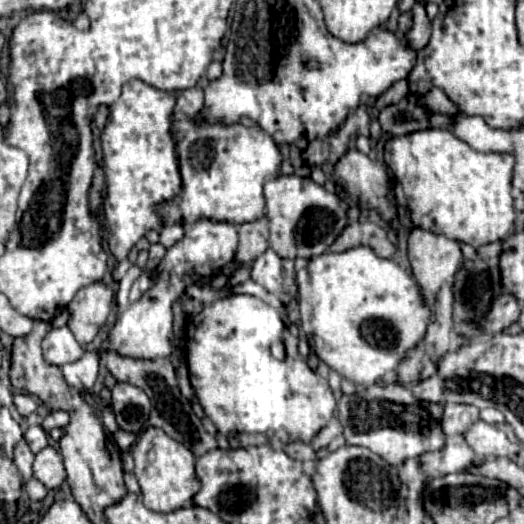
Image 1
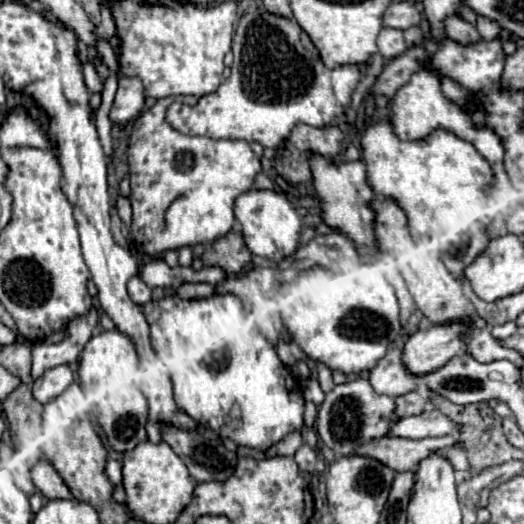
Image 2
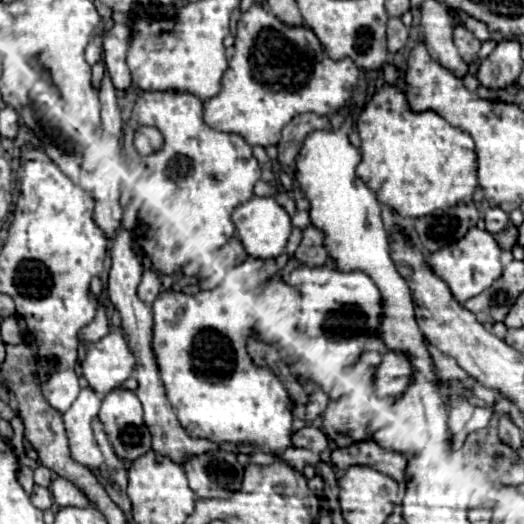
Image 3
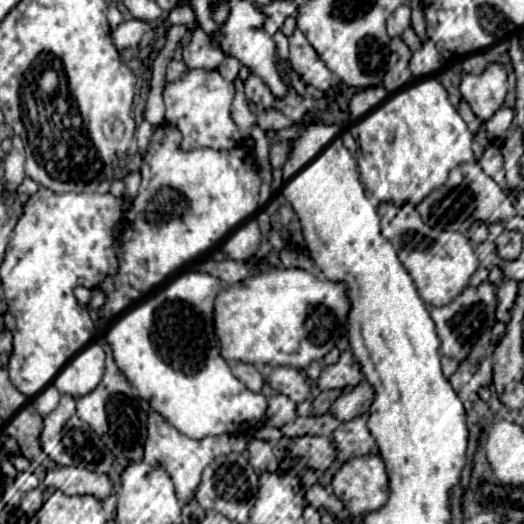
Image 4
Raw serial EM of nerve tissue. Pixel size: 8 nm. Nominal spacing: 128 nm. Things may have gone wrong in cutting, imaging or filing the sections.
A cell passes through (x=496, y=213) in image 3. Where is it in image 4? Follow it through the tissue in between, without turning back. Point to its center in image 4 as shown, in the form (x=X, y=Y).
(x=478, y=233)

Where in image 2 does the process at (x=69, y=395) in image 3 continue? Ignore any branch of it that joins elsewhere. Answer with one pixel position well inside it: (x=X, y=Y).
(x=47, y=387)

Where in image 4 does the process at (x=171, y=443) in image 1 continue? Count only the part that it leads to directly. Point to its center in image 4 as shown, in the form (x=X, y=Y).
(x=148, y=508)

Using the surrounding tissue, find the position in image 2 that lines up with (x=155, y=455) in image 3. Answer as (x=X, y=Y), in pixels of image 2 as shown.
(x=151, y=451)

